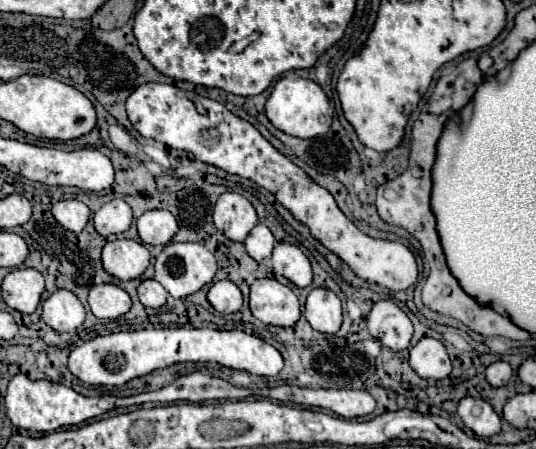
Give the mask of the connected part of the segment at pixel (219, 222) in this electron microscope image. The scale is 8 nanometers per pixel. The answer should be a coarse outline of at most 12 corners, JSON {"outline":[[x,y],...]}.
{"outline":[[225,192],[213,220],[227,238],[243,242],[257,224],[245,196]]}

